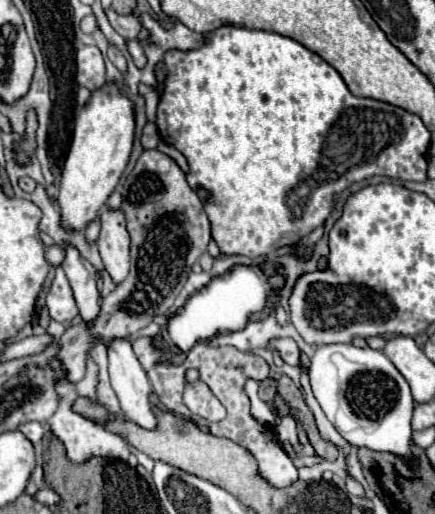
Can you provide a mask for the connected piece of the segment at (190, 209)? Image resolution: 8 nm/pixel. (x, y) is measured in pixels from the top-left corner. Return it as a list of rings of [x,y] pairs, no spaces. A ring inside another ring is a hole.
[[[157,149],[143,151],[135,169],[125,179],[121,195],[121,211],[125,213],[127,233],[131,237],[131,271],[129,277],[101,301],[97,321],[91,325],[85,321],[69,325],[57,341],[59,351],[55,359],[61,363],[69,383],[79,383],[85,377],[87,355],[99,341],[109,347],[113,339],[135,335],[147,327],[155,315],[169,311],[191,267],[199,261],[211,239],[203,203],[189,187],[179,165]]]

